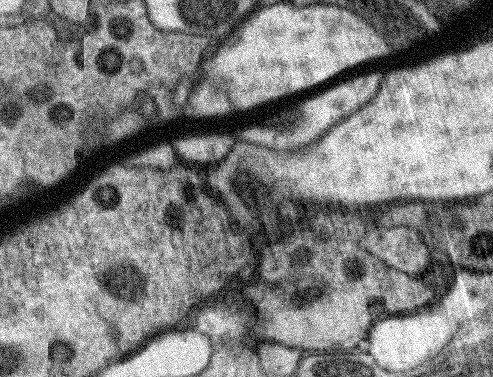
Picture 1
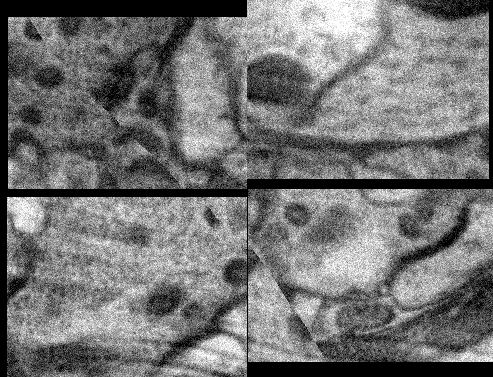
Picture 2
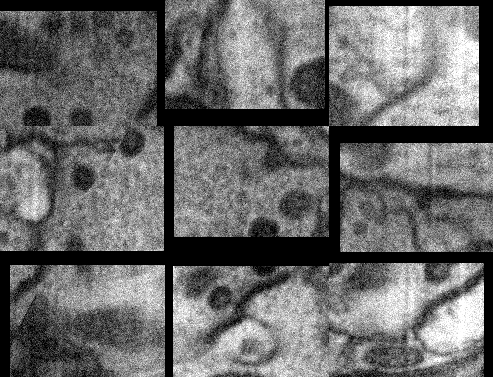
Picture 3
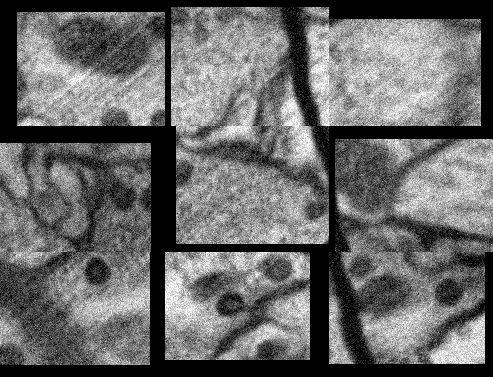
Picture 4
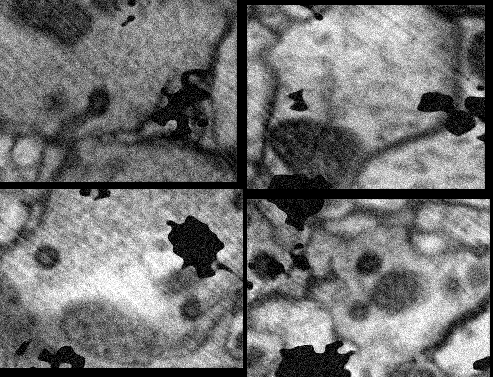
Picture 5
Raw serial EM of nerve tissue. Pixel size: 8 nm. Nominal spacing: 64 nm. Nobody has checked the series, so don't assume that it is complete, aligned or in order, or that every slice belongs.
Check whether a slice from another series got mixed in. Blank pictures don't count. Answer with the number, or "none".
none

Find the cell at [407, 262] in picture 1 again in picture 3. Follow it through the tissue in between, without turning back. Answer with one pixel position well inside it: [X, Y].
[435, 239]

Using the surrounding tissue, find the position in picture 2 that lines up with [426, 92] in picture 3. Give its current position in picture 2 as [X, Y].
[383, 64]

